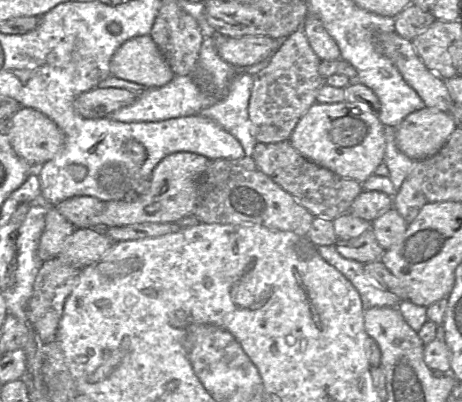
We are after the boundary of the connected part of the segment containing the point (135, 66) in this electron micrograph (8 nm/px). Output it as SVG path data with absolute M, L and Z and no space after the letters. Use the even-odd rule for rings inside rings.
M150 35L137 36L124 42L111 58L110 74L146 88L164 86L175 77Z

